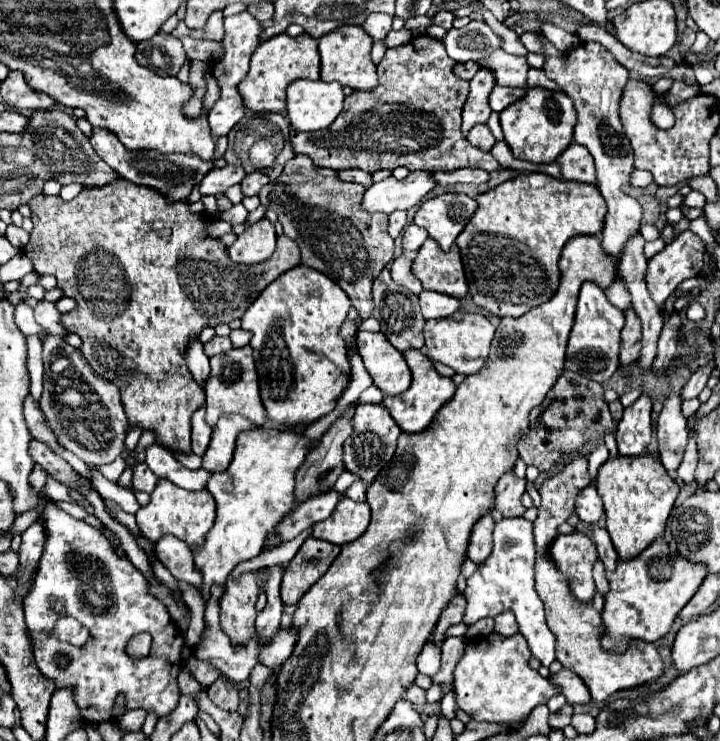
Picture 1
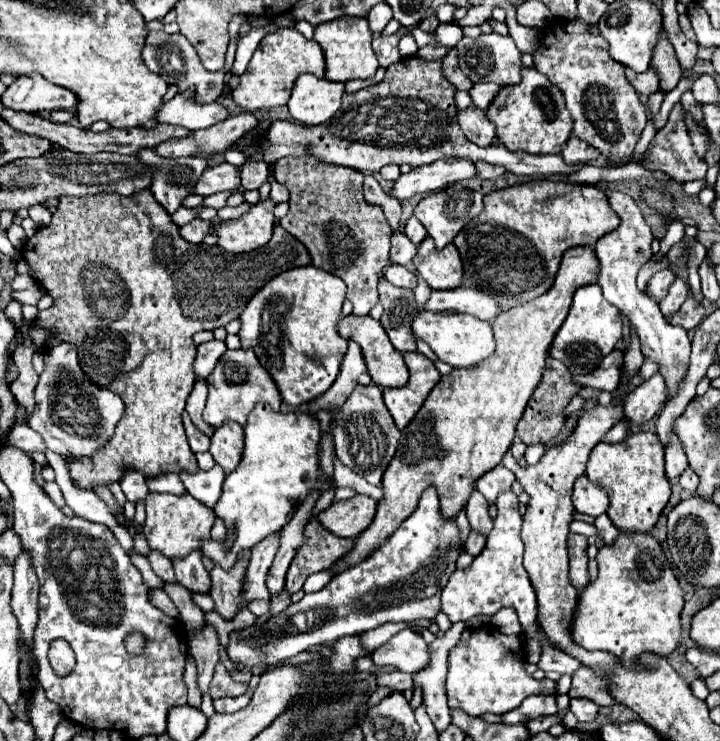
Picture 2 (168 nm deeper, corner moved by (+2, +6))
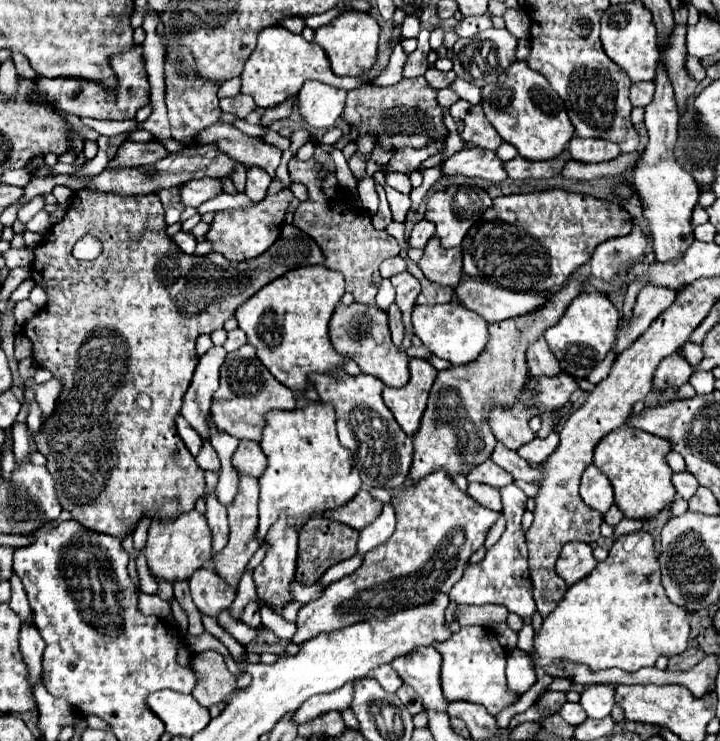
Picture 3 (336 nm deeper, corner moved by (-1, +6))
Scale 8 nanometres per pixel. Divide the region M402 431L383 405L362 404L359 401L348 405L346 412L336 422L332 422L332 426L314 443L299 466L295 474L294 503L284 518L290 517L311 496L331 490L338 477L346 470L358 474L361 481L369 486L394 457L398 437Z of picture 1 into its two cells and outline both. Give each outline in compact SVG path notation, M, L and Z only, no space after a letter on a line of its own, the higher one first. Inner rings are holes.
M356 401L353 402L353 404L348 405L346 412L344 412L336 422L332 422L332 426L324 432L324 435L321 436L318 442L314 443L310 452L306 455L304 462L302 462L295 474L293 506L284 518L290 517L291 514L293 514L303 502L306 502L306 500L311 498L311 496L331 490L334 487L334 484L338 481L338 477L346 471L343 461L344 441L346 441L348 436L352 434L353 420L358 404L359 401Z
M359 403L353 420L352 434L344 441L343 461L346 470L358 474L361 481L369 486L394 457L398 437L402 431L385 406Z

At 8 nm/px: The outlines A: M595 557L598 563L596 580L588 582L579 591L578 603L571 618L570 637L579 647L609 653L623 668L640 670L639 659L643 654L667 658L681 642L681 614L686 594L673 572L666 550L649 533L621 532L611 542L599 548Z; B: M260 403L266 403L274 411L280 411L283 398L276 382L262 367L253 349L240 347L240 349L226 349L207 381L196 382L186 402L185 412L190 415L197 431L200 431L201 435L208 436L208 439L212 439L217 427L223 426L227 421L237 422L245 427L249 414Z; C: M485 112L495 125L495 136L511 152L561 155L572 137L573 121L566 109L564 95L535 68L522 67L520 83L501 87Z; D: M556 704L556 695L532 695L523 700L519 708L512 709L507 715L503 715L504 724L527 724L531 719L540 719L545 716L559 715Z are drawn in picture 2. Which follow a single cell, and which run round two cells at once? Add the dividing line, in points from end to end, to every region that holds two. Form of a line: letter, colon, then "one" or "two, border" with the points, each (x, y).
A: one
B: two, border (207, 381), (207, 396), (202, 410), (202, 417), (216, 427)
C: one
D: one

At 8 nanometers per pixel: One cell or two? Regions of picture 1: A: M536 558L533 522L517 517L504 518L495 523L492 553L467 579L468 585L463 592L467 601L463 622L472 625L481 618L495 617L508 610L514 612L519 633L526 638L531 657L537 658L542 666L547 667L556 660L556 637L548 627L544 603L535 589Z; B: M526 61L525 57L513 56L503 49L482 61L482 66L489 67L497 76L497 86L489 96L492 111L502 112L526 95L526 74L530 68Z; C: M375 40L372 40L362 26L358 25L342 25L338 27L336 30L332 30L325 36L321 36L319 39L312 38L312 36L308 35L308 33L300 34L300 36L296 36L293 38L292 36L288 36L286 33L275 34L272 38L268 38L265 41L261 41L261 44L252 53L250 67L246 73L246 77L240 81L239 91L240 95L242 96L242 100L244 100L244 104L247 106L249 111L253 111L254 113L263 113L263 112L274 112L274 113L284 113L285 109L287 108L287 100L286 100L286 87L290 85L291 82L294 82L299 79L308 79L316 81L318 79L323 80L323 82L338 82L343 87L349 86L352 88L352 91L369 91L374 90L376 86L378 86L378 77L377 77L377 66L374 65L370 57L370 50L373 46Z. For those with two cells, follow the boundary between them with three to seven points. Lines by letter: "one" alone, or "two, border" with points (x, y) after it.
A: one
B: two, border (497, 86), (511, 87), (525, 87)
C: two, border (317, 39), (316, 46), (320, 59), (319, 78)

